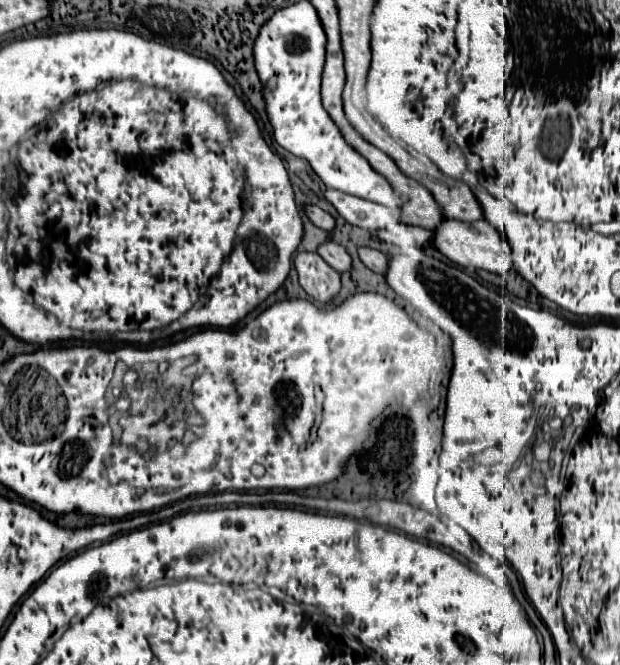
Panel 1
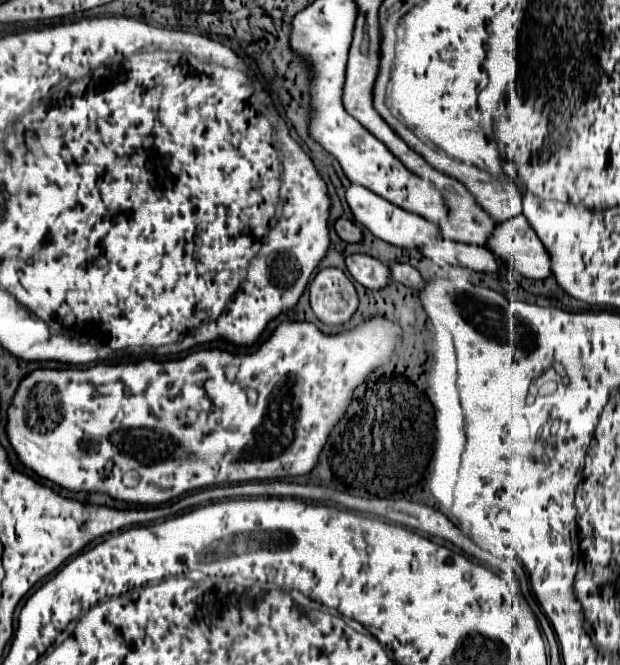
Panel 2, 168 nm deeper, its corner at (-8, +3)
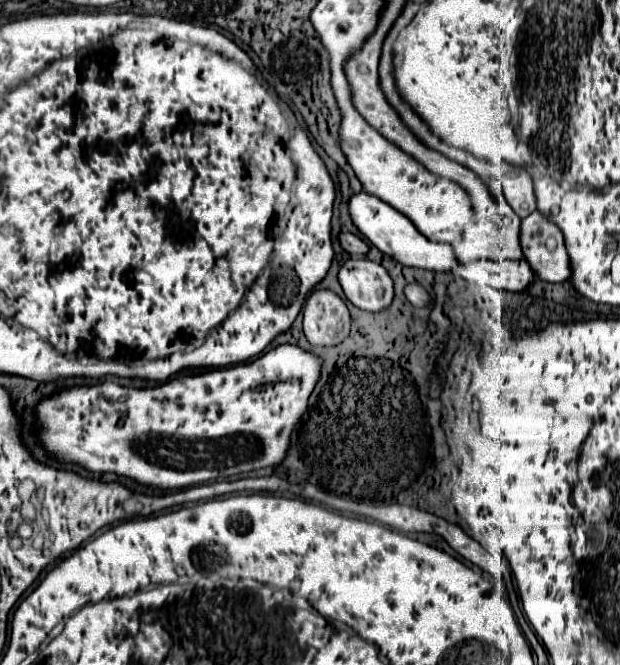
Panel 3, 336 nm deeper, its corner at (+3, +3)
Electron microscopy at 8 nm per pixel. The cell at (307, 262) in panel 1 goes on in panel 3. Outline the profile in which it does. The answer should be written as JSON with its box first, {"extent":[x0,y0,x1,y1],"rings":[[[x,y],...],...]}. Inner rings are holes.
{"extent":[304,288,350,346],"rings":[[[316,288],[304,304],[304,334],[312,346],[340,344],[350,330],[350,314],[344,300],[328,290]]]}

